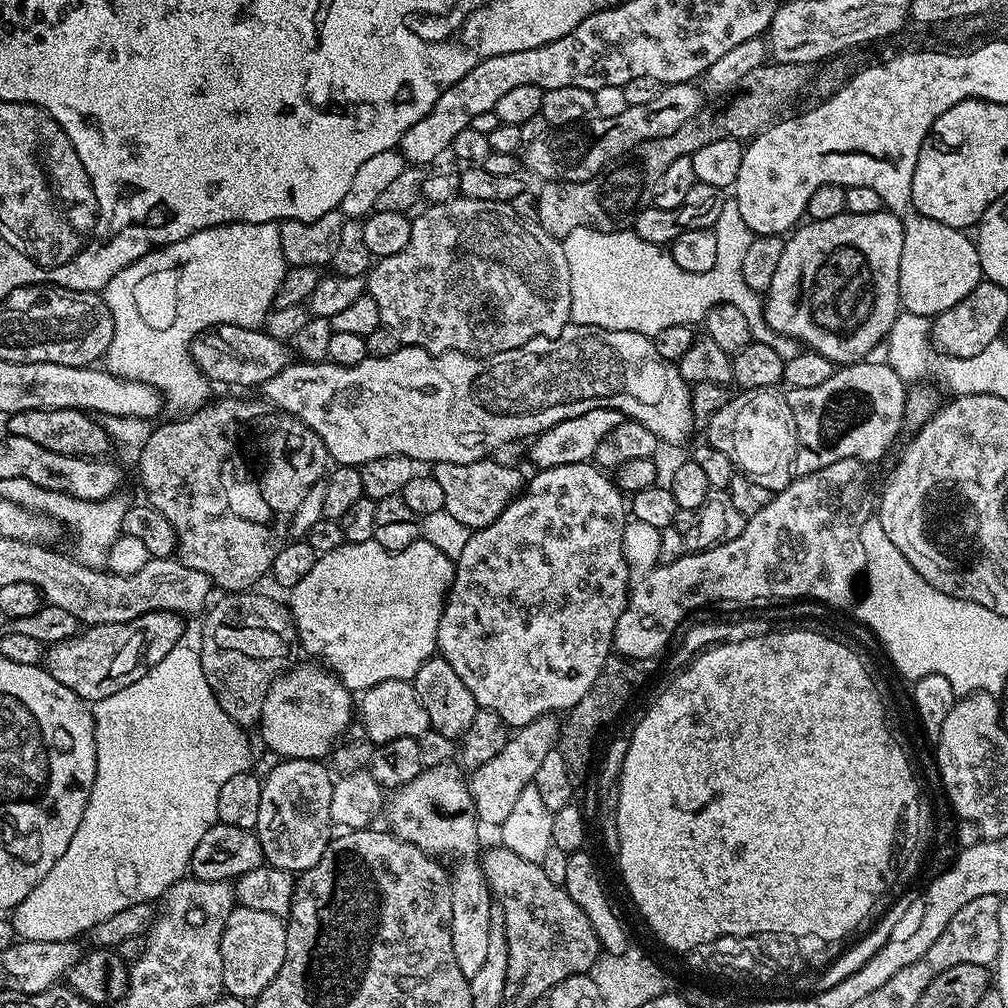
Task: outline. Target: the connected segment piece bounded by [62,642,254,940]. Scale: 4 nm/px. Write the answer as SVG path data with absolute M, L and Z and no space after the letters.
M181 642L172 648L138 682L118 690L118 694L110 694L110 698L102 698L94 704L94 727L96 730L96 777L90 790L90 798L86 806L86 814L82 814L82 822L78 822L78 830L74 830L74 838L70 838L70 846L66 846L66 854L62 863L68 867L68 940L80 938L84 932L91 933L98 922L106 922L118 910L126 910L126 906L156 902L168 891L168 887L181 879L189 871L194 854L194 846L202 842L202 834L218 823L218 792L228 778L239 772L249 771L254 764L252 744L248 741L249 733L218 706L214 694L210 690L210 682L206 682L206 674L202 674L200 654L195 647L187 648L187 643Z

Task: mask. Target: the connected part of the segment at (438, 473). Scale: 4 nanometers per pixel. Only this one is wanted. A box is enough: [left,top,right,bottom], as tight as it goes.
[434,458,526,530]

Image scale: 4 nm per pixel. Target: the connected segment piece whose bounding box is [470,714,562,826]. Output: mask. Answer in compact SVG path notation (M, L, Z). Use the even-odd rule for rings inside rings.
M549 714L540 716L524 728L515 729L509 735L506 746L502 746L502 754L494 754L490 762L486 762L471 773L470 787L476 803L476 815L481 825L503 824L510 810L514 810L514 802L518 802L518 794L522 794L522 790L529 788L535 781L538 766L542 766L546 754L550 754L557 747L561 725L561 721L555 715Z

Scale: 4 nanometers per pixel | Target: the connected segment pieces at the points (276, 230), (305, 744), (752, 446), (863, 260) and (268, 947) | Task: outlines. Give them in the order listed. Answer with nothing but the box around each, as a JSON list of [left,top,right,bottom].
[[102,223,286,410],[258,664,350,759],[706,387,802,494],[764,210,904,366],[220,907,287,1002]]

